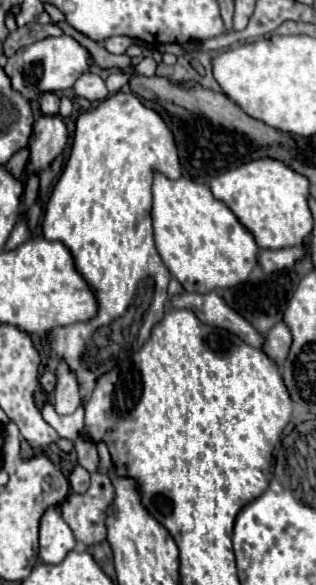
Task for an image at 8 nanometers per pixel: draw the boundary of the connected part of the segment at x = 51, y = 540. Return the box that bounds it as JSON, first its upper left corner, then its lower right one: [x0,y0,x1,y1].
[40,509,76,563]

